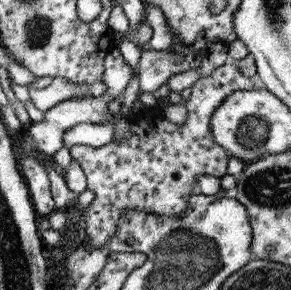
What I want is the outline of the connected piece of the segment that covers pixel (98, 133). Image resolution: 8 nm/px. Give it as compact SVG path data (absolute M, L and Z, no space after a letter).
M116 118L112 122L104 122L104 124L88 124L88 122L74 124L72 128L64 130L62 146L67 149L74 145L92 146L92 148L104 146L112 140L114 121Z

